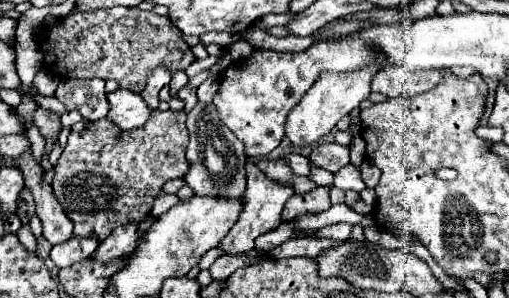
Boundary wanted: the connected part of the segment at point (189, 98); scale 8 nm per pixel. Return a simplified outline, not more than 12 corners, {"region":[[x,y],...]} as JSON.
{"region":[[194,87],[178,91],[178,99],[184,101],[184,111],[190,113],[196,99]]}

